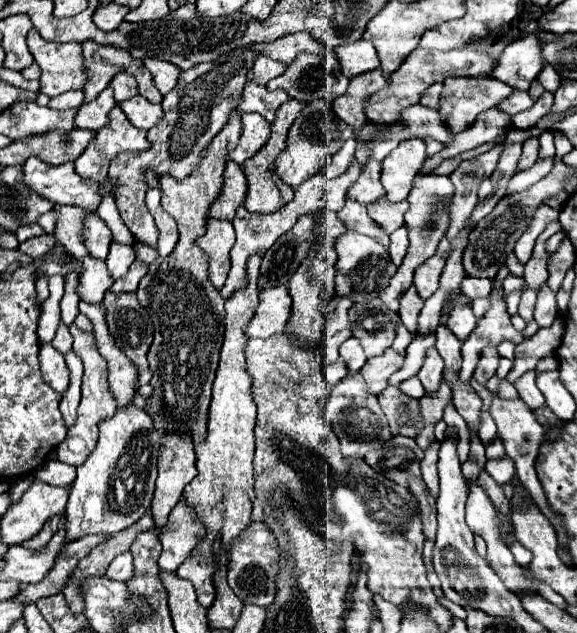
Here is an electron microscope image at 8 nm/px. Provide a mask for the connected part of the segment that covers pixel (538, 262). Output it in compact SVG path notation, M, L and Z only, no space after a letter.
M555 221L555 223L549 223L547 229L539 235L537 243L535 243L535 249L533 249L533 257L525 263L525 283L533 289L539 289L541 283L547 281L547 259L549 259L549 253L545 249L545 241L557 233L561 229L561 225Z

